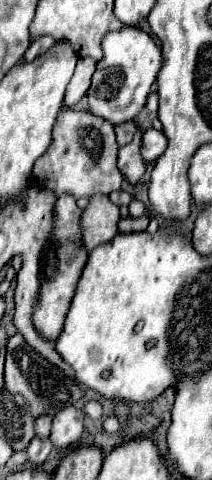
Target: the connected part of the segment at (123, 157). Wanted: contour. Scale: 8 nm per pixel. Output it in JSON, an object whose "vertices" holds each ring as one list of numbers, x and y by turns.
{"vertices":[[137,131,135,139,129,145,119,149,119,159,117,159,117,167,121,169,121,175,133,185,141,179,145,171,145,163,141,159,139,149,141,149,141,131]]}

